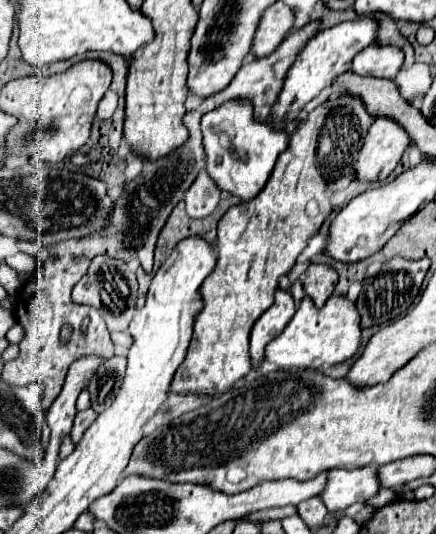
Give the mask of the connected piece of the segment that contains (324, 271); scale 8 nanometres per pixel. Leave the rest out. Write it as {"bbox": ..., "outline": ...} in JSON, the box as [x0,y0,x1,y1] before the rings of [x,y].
{"bbox":[302,263,338,307],"outline":[[[310,263],[302,283],[306,295],[312,297],[316,307],[322,307],[338,283],[338,273],[326,263]]]}

